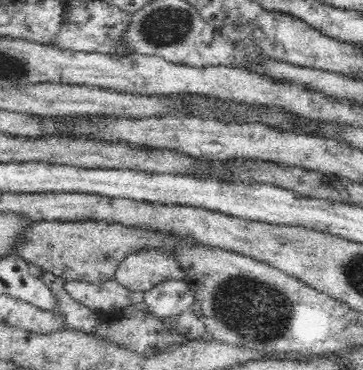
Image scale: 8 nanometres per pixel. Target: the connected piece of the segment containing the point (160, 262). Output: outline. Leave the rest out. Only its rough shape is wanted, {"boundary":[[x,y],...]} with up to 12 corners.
{"boundary":[[133,252],[114,279],[134,291],[183,280],[169,252]]}

